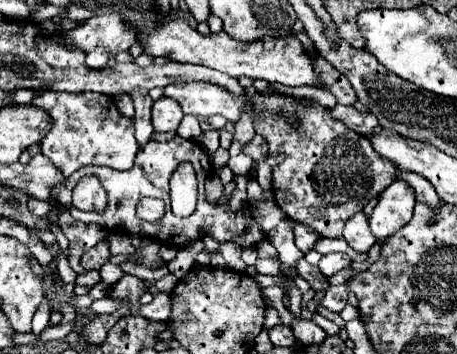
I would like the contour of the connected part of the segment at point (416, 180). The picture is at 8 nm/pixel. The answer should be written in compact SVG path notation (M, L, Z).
M399 171L397 179L407 181L415 189L417 201L423 201L423 203L427 201L427 205L431 205L431 207L437 207L441 203L441 199L435 195L435 187L431 187L431 183L427 179L423 179L421 175L415 175L411 171Z

